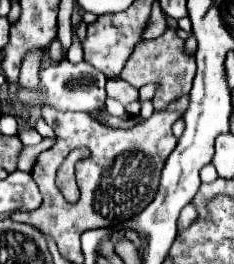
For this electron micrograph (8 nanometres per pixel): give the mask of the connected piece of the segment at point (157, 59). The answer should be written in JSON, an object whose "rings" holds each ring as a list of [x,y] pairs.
{"rings":[[[168,28],[166,31],[156,40],[138,42],[120,74],[120,78],[132,84],[134,88],[140,88],[144,84],[156,84],[156,94],[152,98],[152,104],[154,104],[154,110],[158,112],[166,110],[170,102],[176,102],[178,98],[186,96],[190,92],[190,84],[196,74],[195,55],[186,53],[185,41],[176,34],[175,29]]]}

